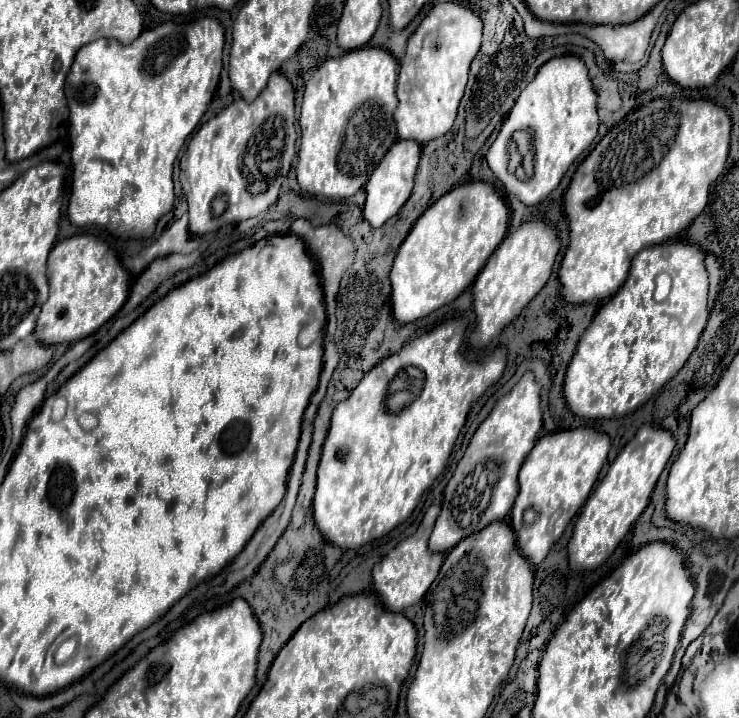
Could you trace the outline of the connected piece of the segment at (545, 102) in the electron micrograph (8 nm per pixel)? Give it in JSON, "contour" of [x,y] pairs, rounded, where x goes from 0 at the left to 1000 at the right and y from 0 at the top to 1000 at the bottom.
{"contour":[[[778,77],[748,79],[705,127],[659,213],[659,227],[689,269],[700,272],[710,286],[727,286],[797,208],[808,180],[808,130],[792,88]]]}

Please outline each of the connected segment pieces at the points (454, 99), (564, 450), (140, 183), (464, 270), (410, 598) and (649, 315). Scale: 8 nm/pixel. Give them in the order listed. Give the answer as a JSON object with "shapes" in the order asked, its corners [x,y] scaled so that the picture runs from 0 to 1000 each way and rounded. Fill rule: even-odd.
{"shapes":[[[[610,1],[594,4],[575,21],[570,35],[553,52],[548,79],[540,88],[540,110],[537,110],[540,143],[537,143],[535,171],[537,171],[537,188],[543,194],[559,194],[559,196],[572,202],[583,194],[602,188],[613,177],[621,143],[624,143],[627,130],[629,130],[635,93],[637,93],[640,82],[645,79],[648,65],[651,65],[651,40],[654,40],[651,26],[637,13],[632,13],[621,4],[610,4]]],[[[800,595],[735,606],[702,656],[702,689],[691,712],[700,759],[721,787],[729,787],[767,728],[783,714],[808,673],[808,662],[824,631],[824,609]]],[[[272,24],[248,35],[226,29],[196,40],[175,63],[131,54],[107,68],[88,116],[88,135],[96,149],[99,258],[93,305],[99,313],[137,313],[164,330],[202,330],[207,325],[210,311],[234,288],[234,227],[296,118],[302,63],[299,32],[291,24]]],[[[632,252],[589,280],[559,313],[529,375],[529,416],[537,450],[556,450],[624,411],[686,325],[689,291],[659,252]]],[[[583,703],[578,709],[564,742],[556,745],[553,751],[548,751],[545,756],[540,756],[532,767],[526,767],[516,779],[516,784],[505,792],[507,826],[513,829],[513,834],[518,837],[518,843],[526,851],[545,851],[548,845],[556,845],[556,843],[567,840],[572,834],[572,829],[578,826],[578,820],[583,818],[583,812],[589,809],[589,804],[597,792],[597,784],[602,779],[602,773],[581,767],[581,759],[578,759],[591,717],[594,717],[594,703]]],[[[903,336],[886,344],[876,344],[870,347],[865,355],[859,355],[857,366],[854,366],[854,377],[848,391],[843,394],[843,400],[811,430],[811,436],[805,439],[800,455],[786,467],[783,478],[781,478],[781,489],[773,500],[773,508],[767,514],[767,525],[765,525],[765,556],[770,570],[781,578],[781,581],[792,581],[792,584],[827,584],[827,581],[843,581],[848,575],[862,572],[884,547],[889,547],[908,525],[913,525],[913,519],[927,508],[927,503],[932,500],[932,494],[940,489],[943,475],[957,453],[959,444],[959,433],[957,433],[957,405],[959,405],[959,383],[954,375],[954,352],[949,350],[946,341],[930,338],[930,336]]]]}

